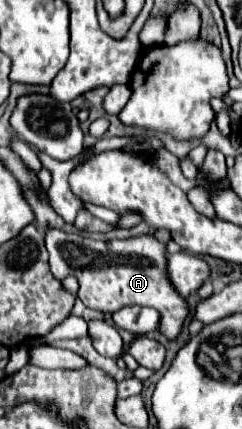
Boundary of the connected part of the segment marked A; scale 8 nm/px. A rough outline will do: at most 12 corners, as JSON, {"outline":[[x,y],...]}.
{"outline":[[47,230],[51,272],[87,308],[151,306],[175,340],[189,304],[153,234],[91,240]]}

